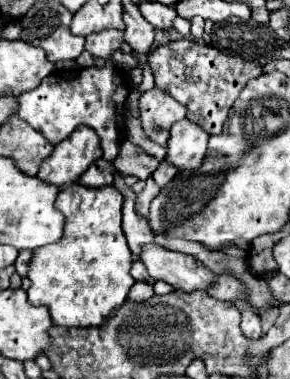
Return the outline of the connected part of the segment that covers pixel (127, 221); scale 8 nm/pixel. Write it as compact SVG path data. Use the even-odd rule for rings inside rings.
M120 172L114 174L114 186L122 192L124 196L124 222L122 222L122 228L124 228L124 234L126 234L126 240L128 240L128 246L132 250L134 256L140 254L140 246L144 242L152 242L152 232L150 232L150 226L148 222L136 214L134 210L134 200L136 200L136 194L124 184L124 178L120 176Z

